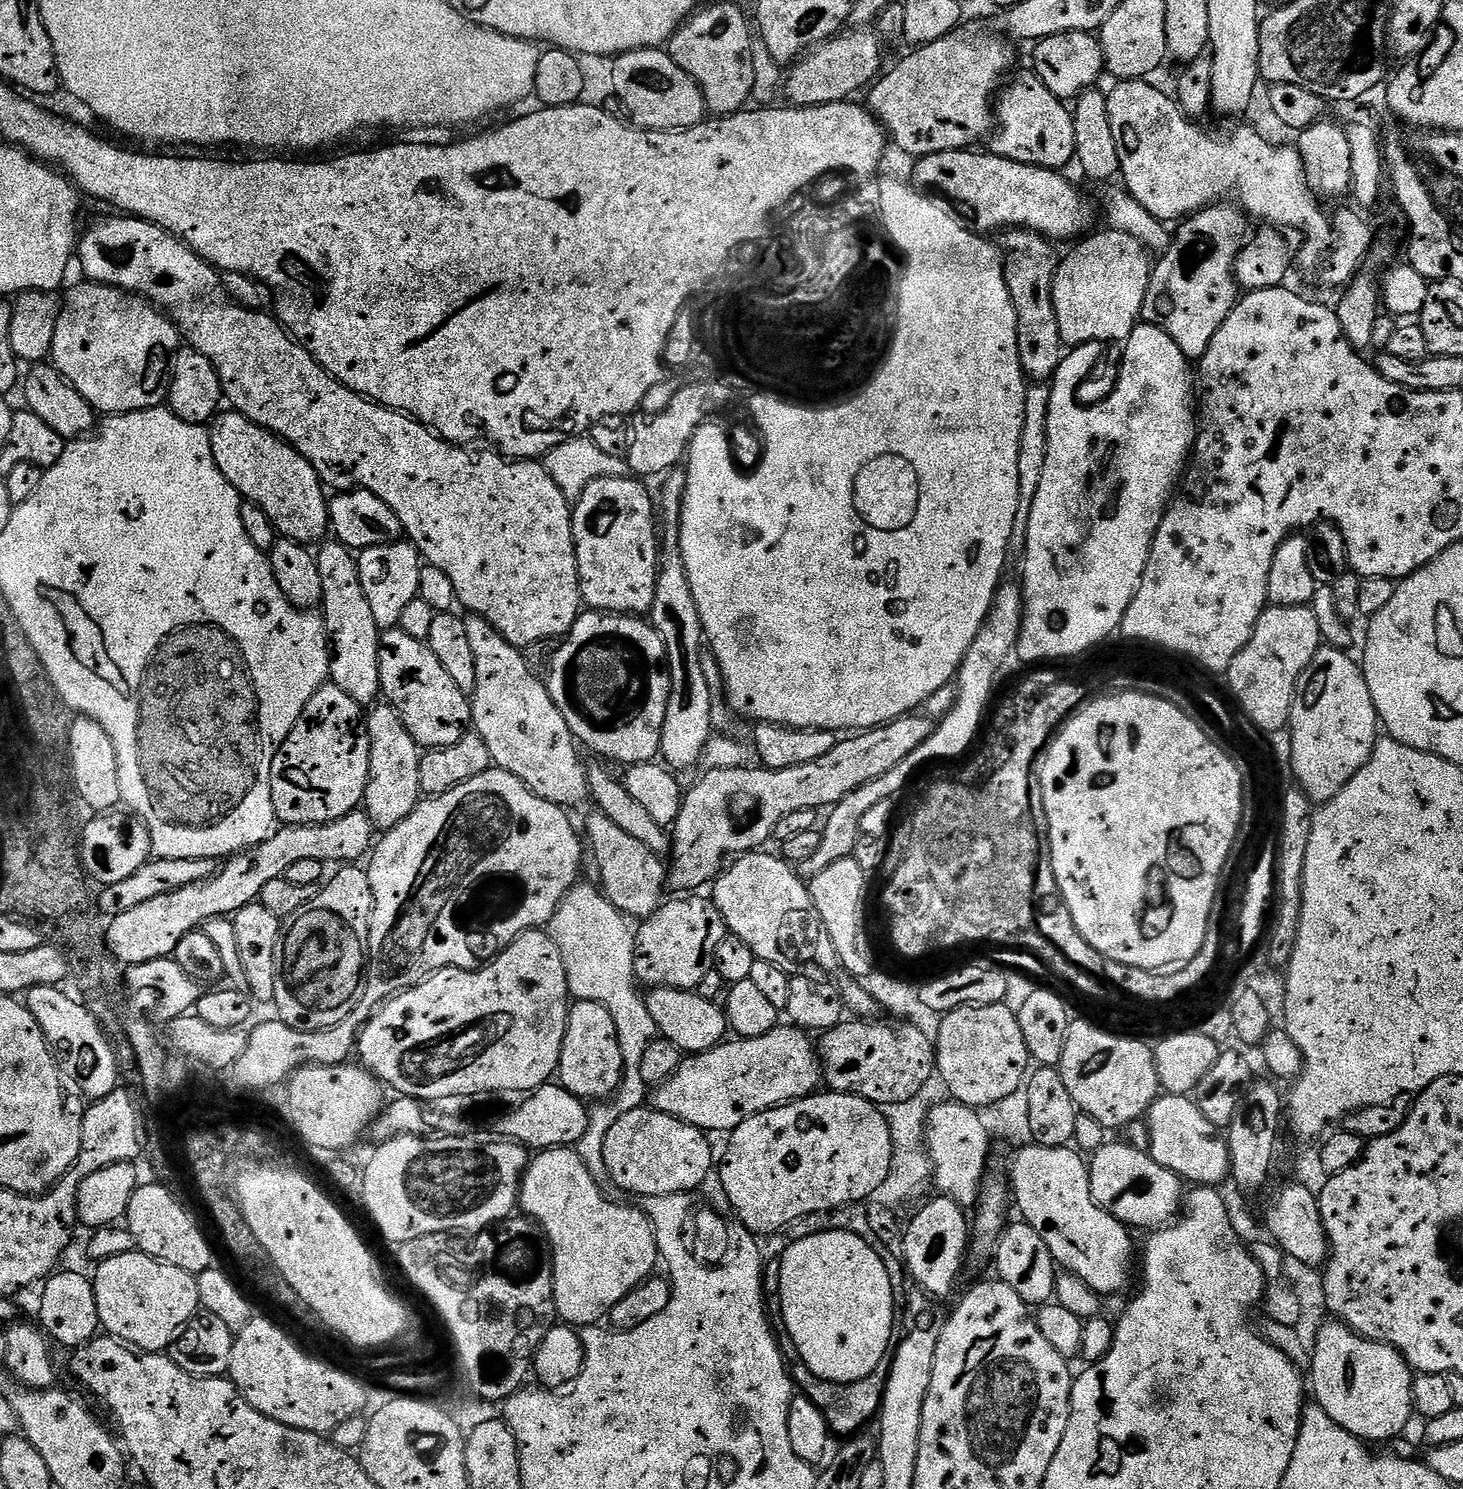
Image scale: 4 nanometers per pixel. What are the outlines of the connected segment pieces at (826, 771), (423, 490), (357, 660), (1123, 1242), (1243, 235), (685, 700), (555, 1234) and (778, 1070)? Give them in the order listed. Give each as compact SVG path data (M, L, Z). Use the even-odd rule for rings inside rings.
M909 714L879 728L845 735L837 739L830 754L822 754L822 758L814 758L814 762L802 766L707 769L705 776L685 791L682 810L676 823L671 825L672 850L666 868L667 883L671 887L673 884L680 894L700 890L704 883L715 881L729 858L763 849L767 845L764 843L775 837L778 822L782 822L786 814L811 808L831 809L832 805L842 802L846 794L854 794L858 786L882 778L882 774L894 770L898 762L910 758L910 754L930 738L933 730L934 721L930 717Z
M120 214L112 215L116 216L110 217L109 220L98 221L85 236L83 233L78 240L78 264L80 260L80 268L88 275L85 277L91 283L108 284L111 288L120 288L124 292L135 292L137 296L143 296L145 300L161 309L164 315L175 324L176 329L180 331L183 343L187 347L198 350L198 354L206 354L206 358L210 358L210 362L220 379L220 391L223 399L227 403L229 400L232 403L229 405L235 411L241 412L243 416L250 418L258 426L262 426L273 432L275 436L281 436L288 441L294 450L298 450L298 454L302 454L312 463L314 470L320 475L321 481L325 485L331 486L333 484L336 490L344 490L349 486L355 486L357 489L364 489L369 491L370 494L377 495L382 502L386 502L386 505L390 506L390 509L398 516L407 539L415 544L421 557L427 563L438 566L438 570L444 571L450 578L450 582L454 582L456 599L461 609L463 607L469 608L467 611L471 615L486 618L486 622L490 622L490 626L494 626L494 630L498 630L498 634L502 634L502 638L506 638L506 642L510 642L515 648L521 650L527 650L531 644L539 640L555 641L556 636L564 638L568 635L575 624L575 620L582 613L580 579L578 578L578 566L576 565L576 547L572 537L573 505L564 497L562 490L558 490L554 478L550 478L550 474L544 468L543 463L536 460L512 460L509 462L499 451L491 450L492 452L482 453L475 464L472 461L471 454L468 453L469 449L467 447L459 444L449 444L447 440L440 439L428 425L420 423L419 420L406 416L403 412L396 412L392 408L383 408L382 405L375 404L365 396L359 396L358 393L351 392L346 385L339 384L322 365L316 363L315 358L301 344L296 343L289 336L288 331L276 319L275 315L269 314L267 311L249 312L240 304L236 304L224 289L221 273L204 261L183 240L148 220L125 218Z
M332 538L321 543L315 549L314 555L318 574L322 577L322 598L318 608L322 613L324 629L328 631L330 645L328 680L334 686L338 686L338 690L350 694L354 702L358 702L361 706L371 706L382 696L380 691L382 629L378 626L378 622L374 622L370 601L366 599L366 590L362 590L357 553Z
M1035 1142L1019 1150L1012 1160L1010 1192L1024 1215L1023 1223L1038 1230L1063 1271L1082 1278L1102 1298L1126 1291L1132 1280L1133 1233L1094 1202L1085 1157L1072 1146L1047 1148Z
M1228 202L1194 212L1183 221L1184 233L1177 240L1175 237L1168 251L1155 261L1140 315L1143 323L1156 324L1163 332L1168 332L1170 338L1178 342L1178 350L1182 350L1189 362L1199 362L1204 357L1210 346L1210 338L1218 334L1218 326L1222 326L1222 322L1230 318L1230 310L1234 310L1238 299L1236 259L1250 239L1248 223L1249 217L1239 207L1231 208Z
M673 471L664 482L660 496L658 492L658 512L662 517L662 559L660 576L656 579L650 623L665 643L672 679L659 755L669 769L681 770L680 768L692 768L696 763L699 765L703 761L708 742L714 736L712 688L708 685L708 672L704 669L703 656L706 656L704 627L698 618L698 606L694 606L694 594L690 590L684 562L680 557L680 511L684 505L686 486L684 472Z
M549 1148L531 1157L520 1182L518 1208L527 1219L544 1229L552 1249L552 1281L557 1317L569 1326L596 1326L630 1290L634 1290L657 1271L656 1239L652 1224L639 1207L615 1204L594 1182L586 1162L572 1148Z
M777 1026L770 1030L770 1034L749 1040L732 1038L719 1044L717 1048L681 1059L678 1070L674 1070L674 1074L664 1084L651 1089L651 1107L658 1109L662 1114L670 1114L690 1126L701 1128L706 1134L730 1134L735 1128L742 1126L746 1118L754 1114L762 1114L780 1104L789 1104L791 1100L813 1095L822 1084L822 1065L817 1045L805 1029L795 1026L784 1027Z

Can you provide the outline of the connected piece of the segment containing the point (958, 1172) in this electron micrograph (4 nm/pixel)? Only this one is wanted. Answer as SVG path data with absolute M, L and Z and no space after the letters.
M945 1102L932 1109L927 1123L927 1150L932 1159L935 1191L958 1202L965 1210L971 1209L980 1198L992 1145L993 1136L986 1132L977 1109L955 1102Z

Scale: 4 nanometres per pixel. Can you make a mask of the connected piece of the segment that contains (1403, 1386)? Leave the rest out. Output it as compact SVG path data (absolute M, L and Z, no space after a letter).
M1325 1322L1317 1336L1315 1347L1311 1350L1312 1362L1310 1373L1310 1392L1314 1395L1315 1403L1319 1404L1338 1426L1350 1430L1359 1440L1373 1442L1372 1440L1395 1441L1401 1435L1400 1432L1408 1424L1408 1419L1414 1416L1412 1407L1412 1381L1414 1370L1404 1360L1404 1356L1398 1350L1394 1350L1389 1344L1383 1344L1377 1340L1367 1340L1352 1331L1346 1324L1339 1322Z

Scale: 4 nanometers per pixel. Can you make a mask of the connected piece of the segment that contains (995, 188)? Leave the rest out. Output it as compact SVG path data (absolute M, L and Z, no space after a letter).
M980 150L939 152L919 157L915 161L915 183L924 190L937 188L945 201L961 204L965 212L963 215L984 234L1025 228L1053 242L1061 242L1075 241L1089 231L1087 228L1092 224L1092 216L1088 213L1088 204L1064 174L991 154L983 156L976 151Z

